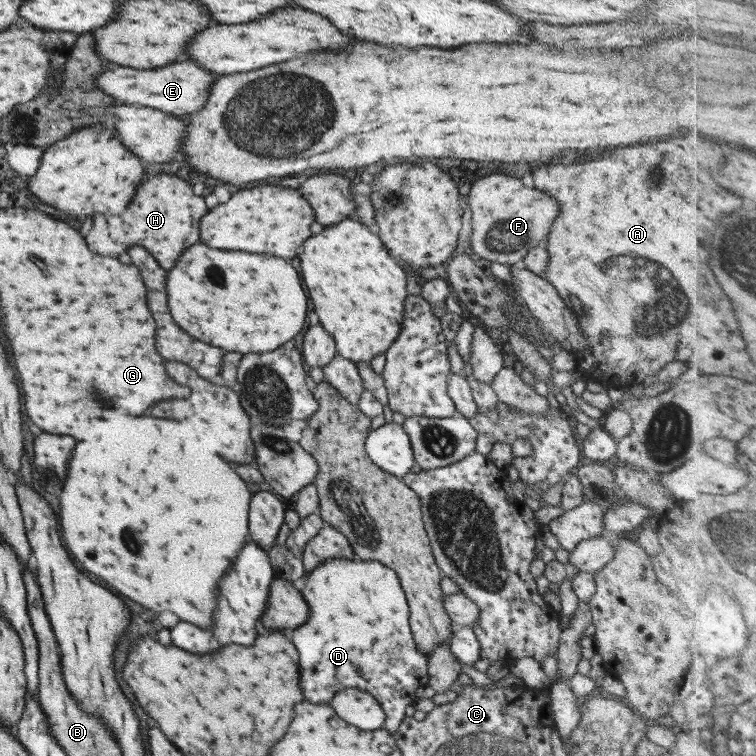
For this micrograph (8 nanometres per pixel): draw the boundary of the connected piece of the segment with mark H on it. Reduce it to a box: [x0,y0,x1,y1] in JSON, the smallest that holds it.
[86,174,206,270]

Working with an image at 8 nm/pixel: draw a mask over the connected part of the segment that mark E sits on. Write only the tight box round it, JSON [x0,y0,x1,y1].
[96,60,216,117]

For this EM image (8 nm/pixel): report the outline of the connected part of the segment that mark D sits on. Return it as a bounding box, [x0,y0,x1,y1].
[292,558,429,733]

